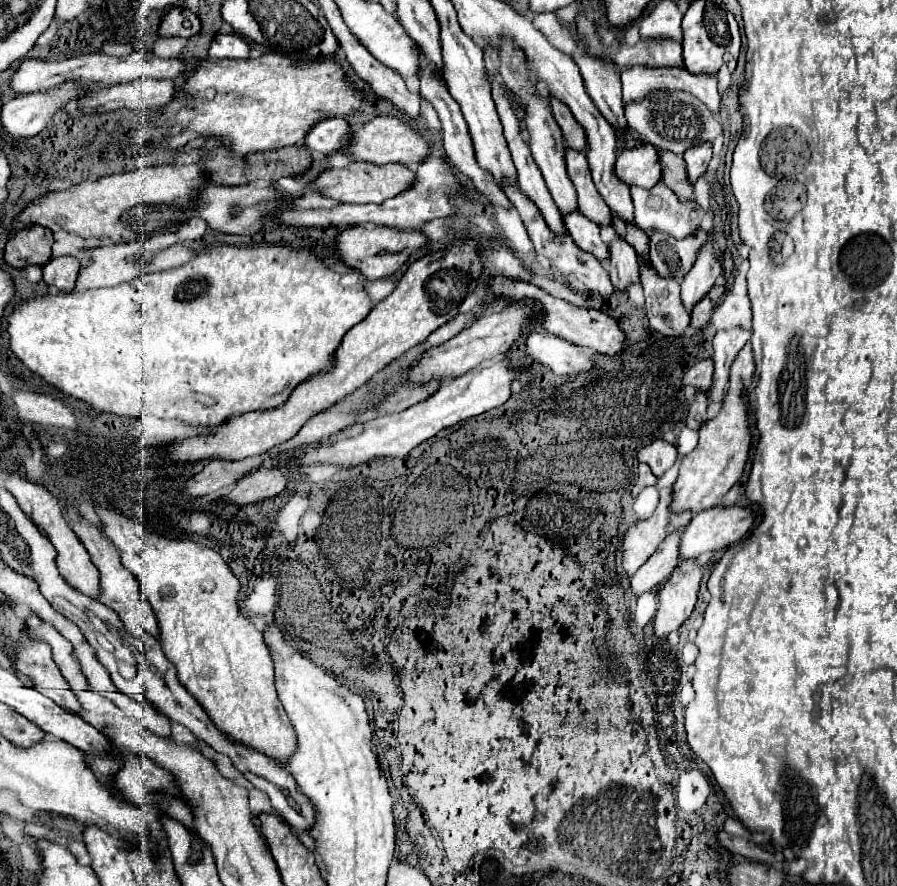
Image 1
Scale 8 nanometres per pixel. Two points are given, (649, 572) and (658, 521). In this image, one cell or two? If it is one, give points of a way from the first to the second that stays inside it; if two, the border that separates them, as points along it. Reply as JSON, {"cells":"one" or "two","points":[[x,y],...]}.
{"cells":"two","points":[[631,578],[656,553],[656,549],[659,549],[662,541],[677,530]]}

